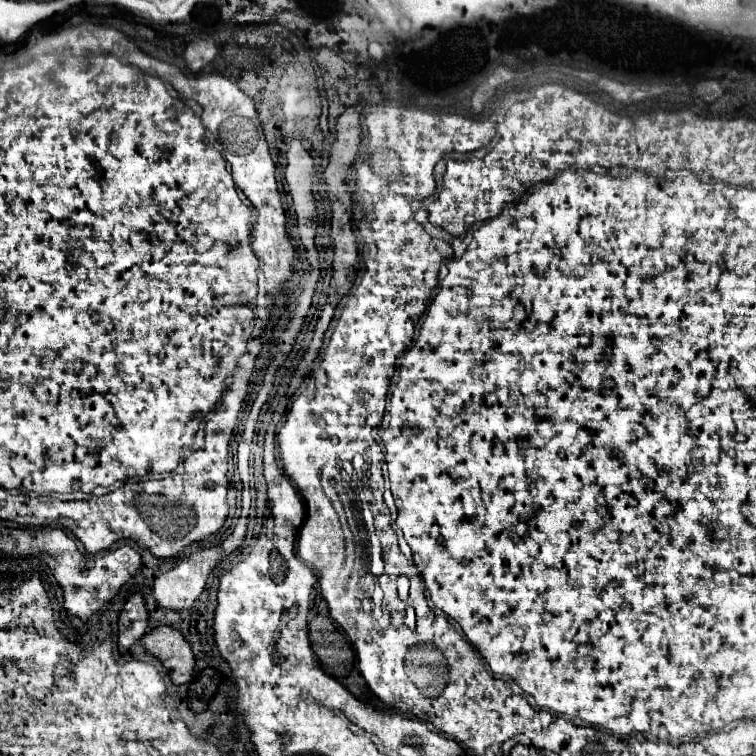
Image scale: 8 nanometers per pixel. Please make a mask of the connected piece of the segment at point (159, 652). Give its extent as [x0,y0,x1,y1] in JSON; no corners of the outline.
[139,626,195,684]

